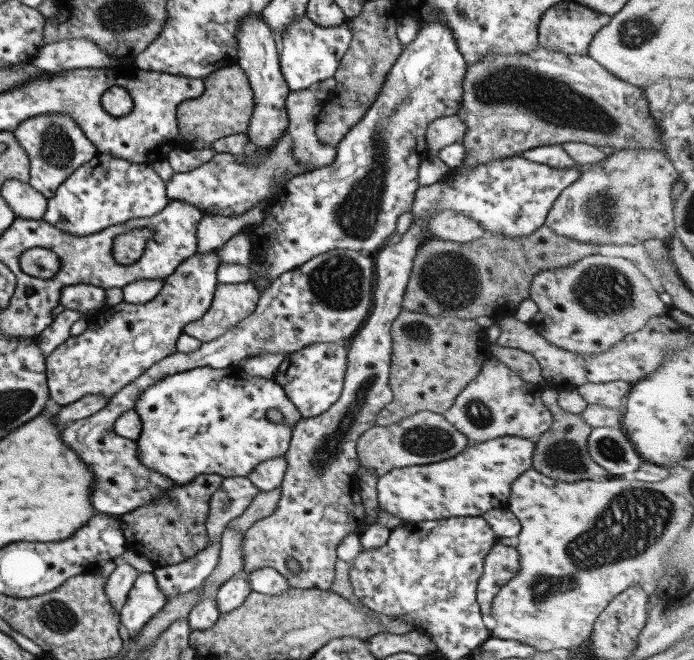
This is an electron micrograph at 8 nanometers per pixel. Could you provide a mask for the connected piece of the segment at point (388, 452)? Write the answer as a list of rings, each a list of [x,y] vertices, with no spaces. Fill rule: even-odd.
[[[423,410],[388,426],[373,426],[358,439],[356,452],[361,468],[373,470],[380,478],[389,470],[446,461],[460,454],[469,444],[469,438],[456,430],[443,414]]]

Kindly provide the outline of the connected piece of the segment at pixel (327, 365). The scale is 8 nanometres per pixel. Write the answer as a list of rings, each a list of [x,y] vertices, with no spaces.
[[[314,343],[285,356],[273,378],[296,405],[304,418],[326,412],[340,397],[348,366],[349,346],[336,343]]]

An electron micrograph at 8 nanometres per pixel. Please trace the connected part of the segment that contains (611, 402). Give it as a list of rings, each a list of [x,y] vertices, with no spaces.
[[[623,381],[593,384],[587,383],[576,388],[587,404],[601,404],[620,411],[623,417],[624,401],[632,384]]]

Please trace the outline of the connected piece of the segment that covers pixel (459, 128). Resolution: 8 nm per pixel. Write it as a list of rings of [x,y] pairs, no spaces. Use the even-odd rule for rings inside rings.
[[[460,115],[444,116],[433,120],[426,131],[427,148],[430,156],[438,157],[439,152],[450,144],[463,142],[466,134],[466,123]]]

